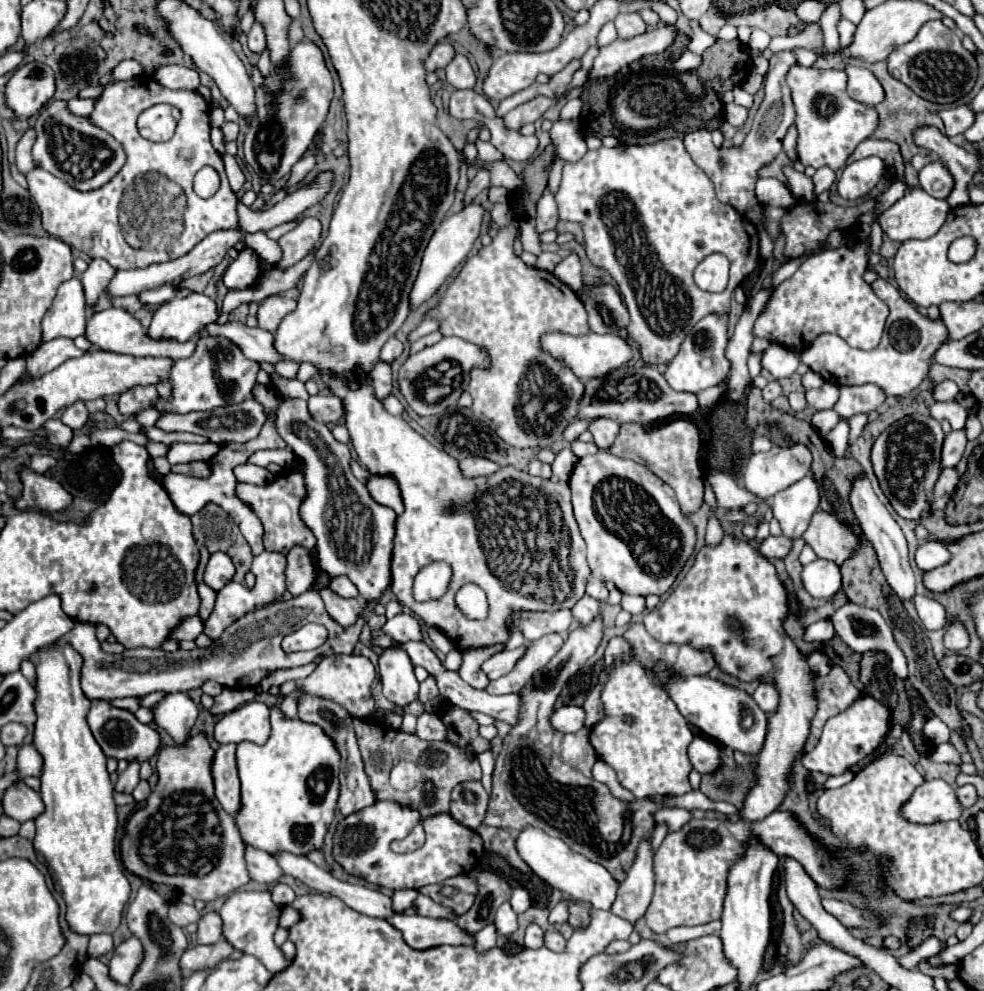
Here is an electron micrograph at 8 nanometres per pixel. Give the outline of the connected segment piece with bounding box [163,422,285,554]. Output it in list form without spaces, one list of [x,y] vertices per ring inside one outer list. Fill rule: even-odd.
[[[267,422],[259,434],[257,440],[251,440],[251,442],[245,442],[245,444],[235,444],[235,442],[229,442],[229,444],[223,444],[219,454],[215,458],[209,460],[209,466],[211,466],[211,476],[207,480],[199,480],[199,478],[191,478],[191,476],[183,476],[183,474],[169,474],[163,478],[163,488],[167,490],[169,498],[173,500],[173,504],[177,506],[177,510],[181,514],[195,514],[199,512],[205,504],[209,502],[215,502],[219,504],[233,520],[235,524],[241,528],[241,534],[245,534],[253,554],[261,554],[265,550],[263,546],[263,528],[261,528],[261,520],[257,520],[257,514],[253,512],[253,508],[249,508],[249,504],[245,504],[239,496],[237,496],[237,478],[233,474],[233,468],[239,466],[239,464],[245,464],[249,460],[249,456],[257,450],[269,450],[269,448],[285,448],[285,442],[277,436],[275,428],[271,422]]]

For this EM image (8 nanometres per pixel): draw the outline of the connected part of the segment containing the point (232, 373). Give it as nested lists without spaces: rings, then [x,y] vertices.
[[[201,336],[197,338],[197,348],[193,356],[177,360],[171,368],[171,388],[173,400],[159,398],[157,408],[187,414],[193,410],[211,410],[217,406],[241,404],[253,396],[253,388],[257,384],[257,372],[261,366],[253,360],[247,360],[231,340],[221,340],[217,336]]]

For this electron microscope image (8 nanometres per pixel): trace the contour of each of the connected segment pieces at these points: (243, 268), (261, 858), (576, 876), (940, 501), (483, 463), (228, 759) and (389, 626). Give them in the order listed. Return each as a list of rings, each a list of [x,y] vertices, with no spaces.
[[[243,248],[241,254],[229,264],[227,272],[223,274],[223,284],[231,290],[243,290],[253,286],[259,274],[261,274],[259,256],[251,248]]]
[[[245,848],[245,862],[251,880],[259,884],[275,884],[283,876],[283,870],[277,866],[275,858],[259,848]]]
[[[527,826],[519,834],[517,850],[519,850],[521,858],[531,866],[531,870],[539,878],[549,882],[553,888],[559,888],[561,892],[573,896],[577,902],[591,904],[591,908],[595,908],[595,910],[611,910],[621,882],[613,880],[613,874],[605,866],[573,852],[563,840],[547,836],[545,832],[541,832],[539,828],[533,828],[533,826]]]
[[[945,468],[941,472],[941,478],[935,486],[935,502],[933,502],[935,510],[943,510],[947,506],[949,498],[955,494],[959,480],[961,480],[961,474],[957,472],[957,468]]]
[[[471,456],[471,458],[465,458],[459,462],[461,464],[461,470],[465,476],[491,476],[493,472],[497,472],[501,466],[493,460],[485,460],[481,456]]]
[[[225,744],[215,752],[215,758],[213,758],[215,796],[229,816],[233,816],[237,808],[241,808],[241,782],[237,776],[235,750],[237,750],[237,744]]]
[[[397,614],[383,626],[383,632],[389,634],[397,642],[409,642],[409,640],[423,640],[423,630],[419,620],[413,614]]]

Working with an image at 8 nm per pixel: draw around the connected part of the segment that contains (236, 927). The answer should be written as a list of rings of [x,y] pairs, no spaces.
[[[237,890],[227,896],[219,914],[223,918],[223,936],[233,944],[233,948],[259,958],[271,974],[277,974],[289,966],[289,960],[285,960],[283,952],[273,942],[281,906],[271,900],[269,890]]]

